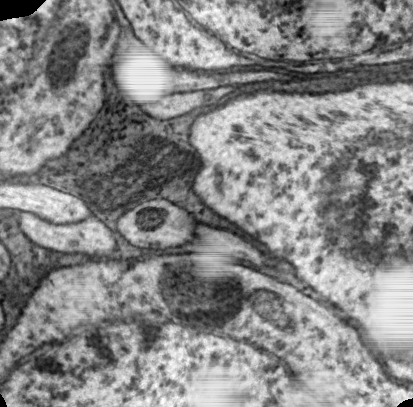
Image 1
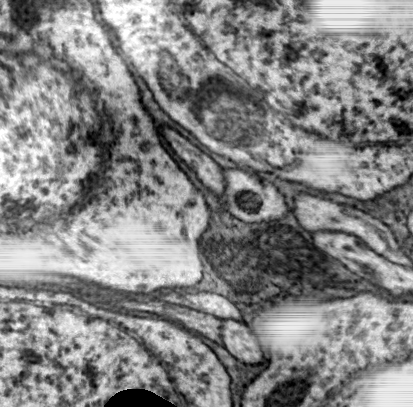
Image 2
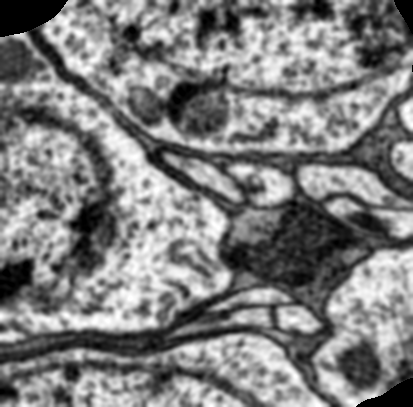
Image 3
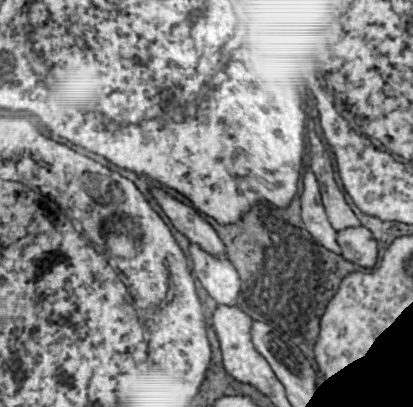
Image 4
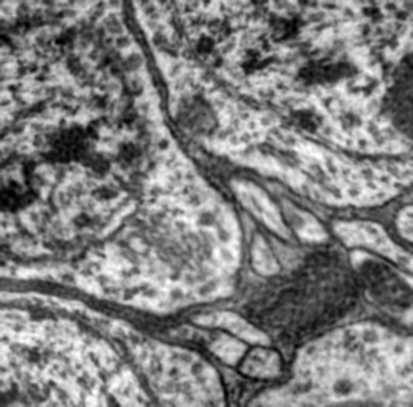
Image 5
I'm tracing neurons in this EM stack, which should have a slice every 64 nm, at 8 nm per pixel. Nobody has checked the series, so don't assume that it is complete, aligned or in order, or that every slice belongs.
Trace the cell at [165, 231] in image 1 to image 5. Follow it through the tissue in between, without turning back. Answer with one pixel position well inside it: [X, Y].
[305, 225]

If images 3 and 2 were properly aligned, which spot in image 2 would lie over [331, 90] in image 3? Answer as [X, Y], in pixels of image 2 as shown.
[364, 147]

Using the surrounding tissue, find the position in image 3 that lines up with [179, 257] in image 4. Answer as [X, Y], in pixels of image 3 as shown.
[238, 154]

